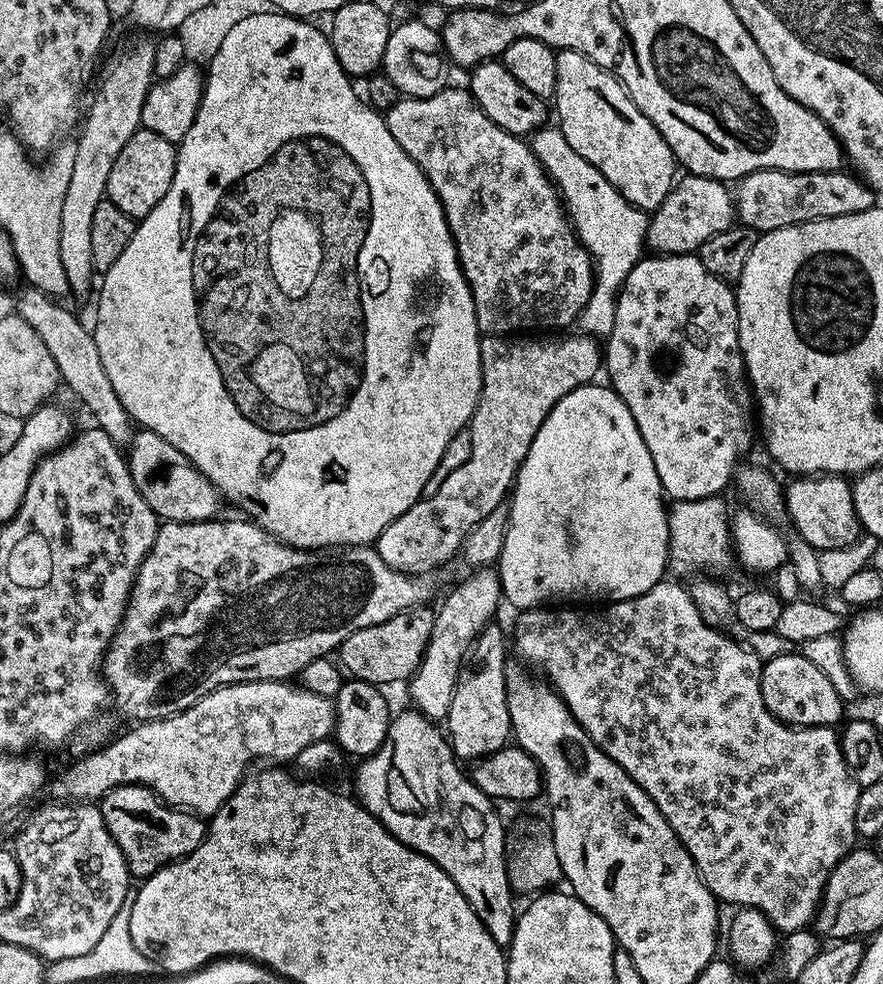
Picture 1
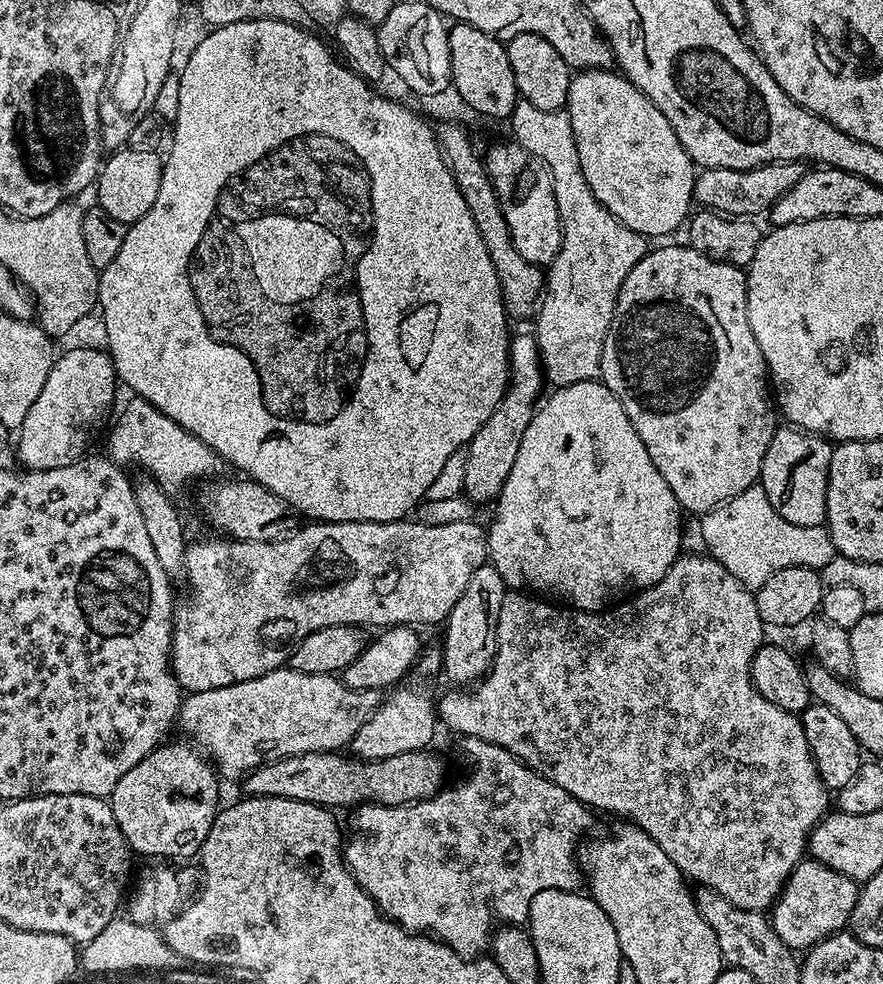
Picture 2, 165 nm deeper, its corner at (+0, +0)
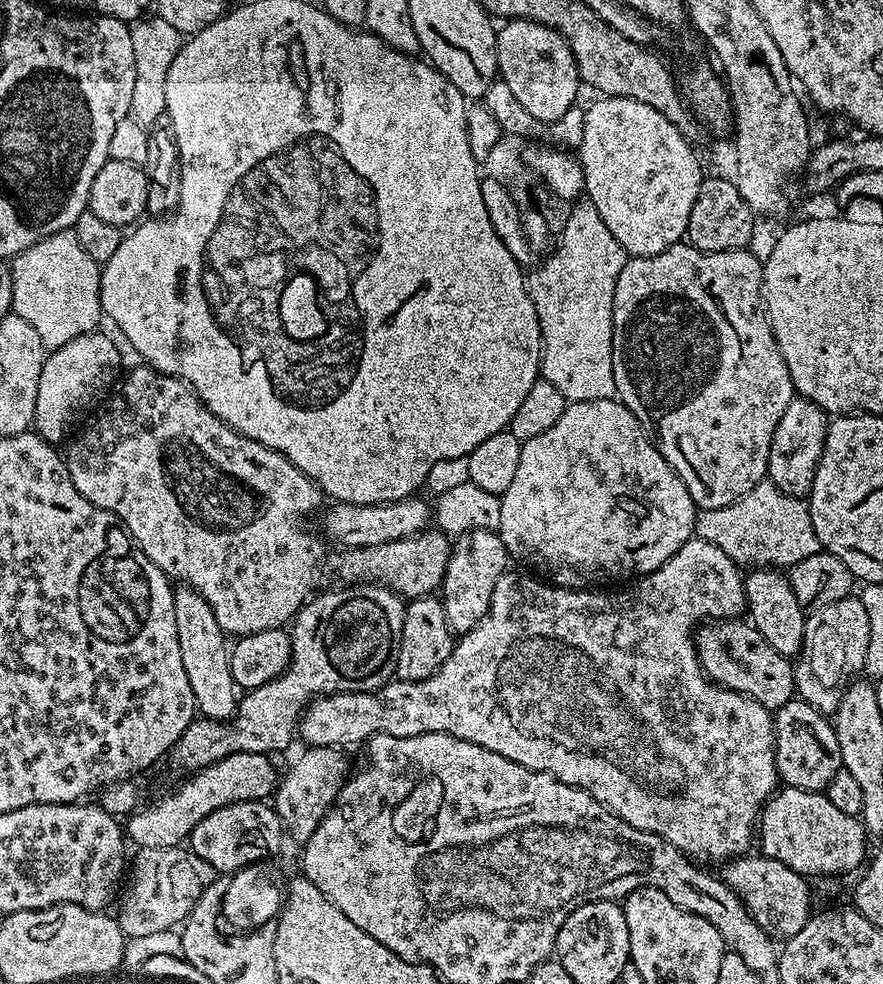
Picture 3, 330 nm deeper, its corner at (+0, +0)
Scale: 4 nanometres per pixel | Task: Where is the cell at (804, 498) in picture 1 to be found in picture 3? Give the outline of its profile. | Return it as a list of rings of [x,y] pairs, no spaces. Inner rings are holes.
[[[793,398],[790,406],[786,406],[786,414],[782,414],[782,419],[778,421],[778,430],[774,430],[774,438],[770,442],[767,475],[767,479],[771,480],[782,494],[804,498],[811,492],[829,423],[829,413],[823,412],[813,400]]]

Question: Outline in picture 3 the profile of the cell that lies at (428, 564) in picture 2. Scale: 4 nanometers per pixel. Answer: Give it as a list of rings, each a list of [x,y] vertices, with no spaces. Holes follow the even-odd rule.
[[[425,530],[417,536],[398,538],[382,546],[350,548],[340,560],[340,576],[344,579],[341,581],[382,584],[401,598],[418,600],[433,595],[443,585],[451,553],[449,537],[439,530]]]

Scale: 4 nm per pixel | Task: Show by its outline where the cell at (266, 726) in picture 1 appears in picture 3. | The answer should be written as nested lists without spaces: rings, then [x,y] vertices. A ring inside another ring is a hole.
[[[693,538],[685,542],[665,564],[658,566],[658,570],[621,587],[624,588],[621,592],[557,588],[555,584],[545,582],[535,575],[527,575],[509,570],[502,574],[502,578],[498,578],[498,586],[494,586],[494,594],[490,598],[490,610],[474,630],[463,633],[453,643],[450,658],[442,662],[442,666],[433,676],[425,680],[396,678],[374,692],[335,692],[333,696],[317,696],[305,708],[304,715],[300,718],[299,739],[304,739],[304,744],[311,747],[340,748],[344,744],[363,745],[378,732],[391,736],[417,736],[427,732],[450,734],[454,738],[486,746],[486,750],[494,750],[502,754],[502,758],[510,758],[510,762],[518,762],[518,766],[526,766],[532,772],[545,772],[570,786],[581,788],[592,795],[602,807],[610,809],[618,819],[625,820],[638,830],[660,836],[689,858],[700,862],[727,862],[745,855],[751,844],[753,847],[754,833],[757,831],[764,805],[772,799],[778,788],[774,716],[769,708],[762,706],[754,698],[712,683],[705,676],[700,659],[696,657],[694,639],[694,629],[701,622],[730,620],[745,611],[744,576],[735,561],[718,546]]]

